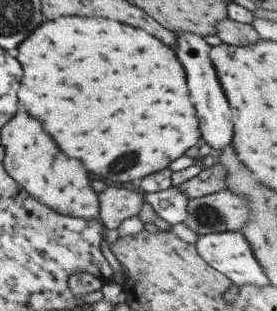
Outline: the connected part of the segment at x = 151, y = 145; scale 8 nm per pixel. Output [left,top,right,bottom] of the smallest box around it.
[17,16,201,182]

